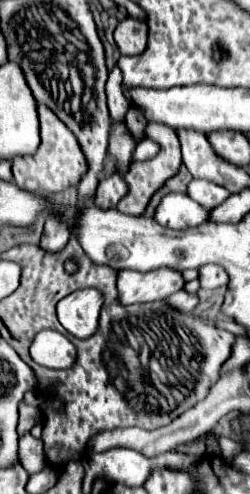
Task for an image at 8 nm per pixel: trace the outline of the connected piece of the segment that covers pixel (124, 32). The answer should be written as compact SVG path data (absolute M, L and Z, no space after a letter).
M125 17L113 37L117 47L121 49L123 55L139 55L147 47L147 21L145 19L135 19L135 17Z

